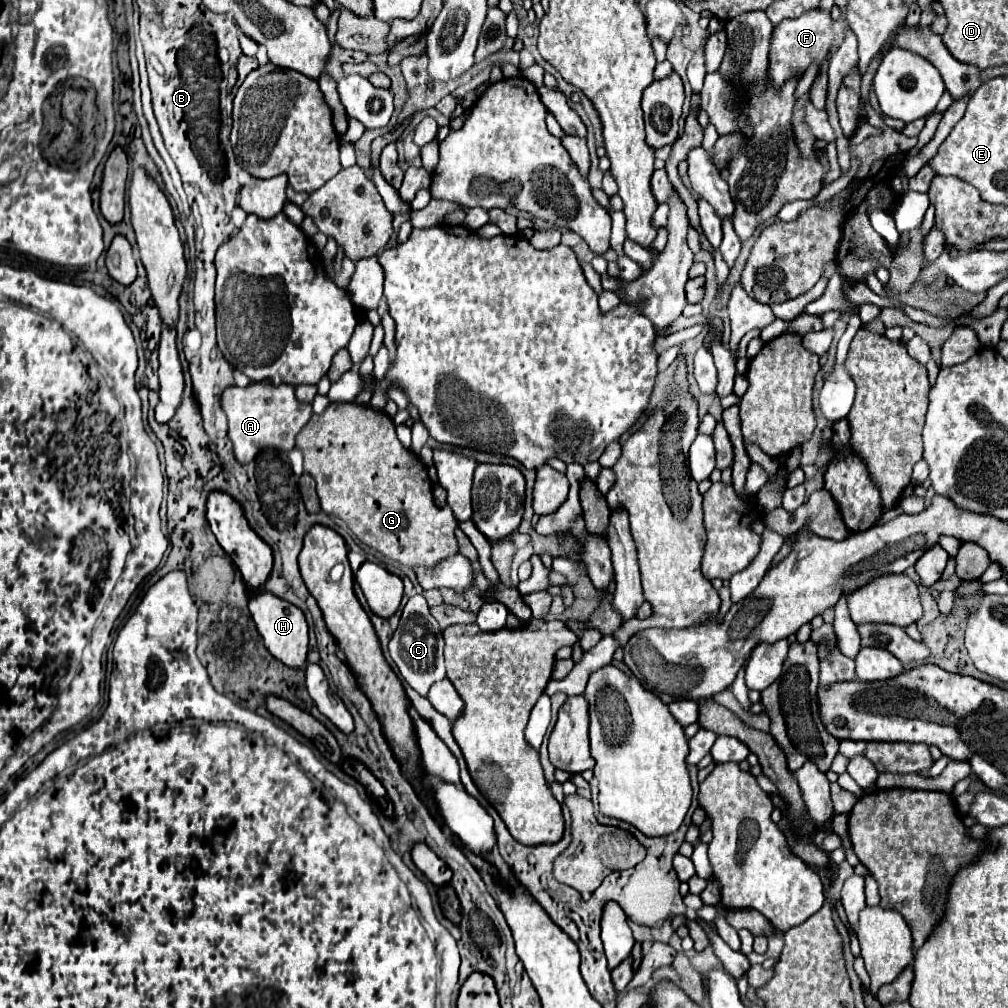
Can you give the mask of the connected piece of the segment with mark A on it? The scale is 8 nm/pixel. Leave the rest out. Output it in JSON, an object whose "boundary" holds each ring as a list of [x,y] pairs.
{"boundary":[[[271,380],[251,382],[245,388],[227,386],[221,394],[221,408],[229,420],[229,438],[239,464],[253,462],[255,456],[265,448],[275,448],[281,452],[293,450],[297,432],[311,416],[311,404],[299,402],[293,386],[275,386]]]}

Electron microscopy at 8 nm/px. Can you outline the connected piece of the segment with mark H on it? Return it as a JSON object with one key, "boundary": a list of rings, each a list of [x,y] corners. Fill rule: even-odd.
{"boundary":[[[255,590],[249,596],[249,610],[257,624],[259,634],[263,636],[267,650],[275,658],[279,658],[283,664],[287,664],[291,668],[303,668],[305,658],[307,658],[307,644],[309,644],[309,638],[307,638],[309,628],[307,628],[303,610],[299,610],[291,602],[275,596],[273,592],[267,592],[267,590]]]}

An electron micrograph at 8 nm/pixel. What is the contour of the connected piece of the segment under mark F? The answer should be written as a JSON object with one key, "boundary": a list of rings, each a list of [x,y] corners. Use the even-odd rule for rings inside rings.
{"boundary":[[[813,8],[801,14],[793,20],[781,20],[771,34],[771,46],[769,46],[769,76],[775,86],[775,90],[781,90],[787,80],[799,80],[805,70],[817,62],[819,66],[823,60],[831,60],[831,56],[839,50],[843,38],[847,32],[847,22],[843,18],[833,20],[829,10]]]}

